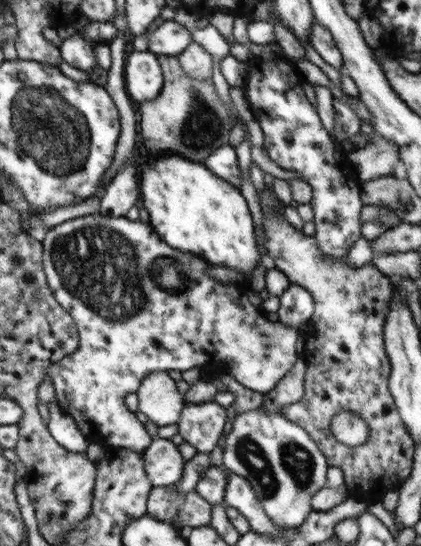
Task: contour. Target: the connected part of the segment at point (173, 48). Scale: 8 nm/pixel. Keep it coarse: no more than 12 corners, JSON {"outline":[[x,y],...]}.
{"outline":[[174,19],[149,32],[148,51],[179,56],[193,41]]}

